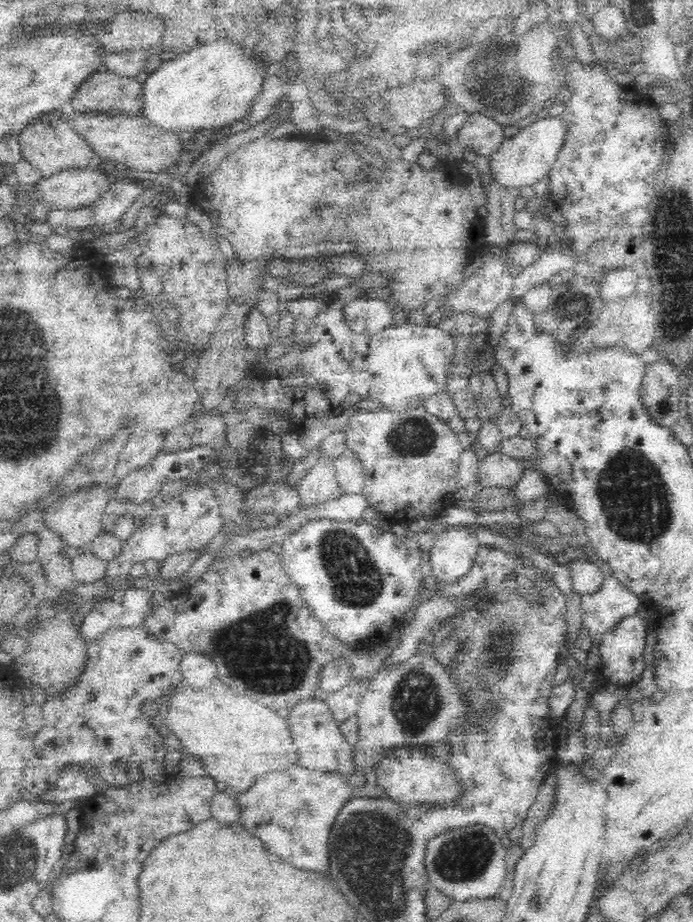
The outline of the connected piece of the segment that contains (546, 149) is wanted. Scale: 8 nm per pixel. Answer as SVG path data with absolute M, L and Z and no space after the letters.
M561 116L538 119L510 138L504 139L500 148L491 154L489 168L494 179L502 187L533 186L547 177L557 159L559 150L564 146L568 125Z

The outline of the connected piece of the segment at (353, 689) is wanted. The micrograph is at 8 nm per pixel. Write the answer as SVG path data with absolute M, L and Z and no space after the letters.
M354 679L344 689L326 694L324 701L339 724L357 716L357 710L370 681L370 679Z

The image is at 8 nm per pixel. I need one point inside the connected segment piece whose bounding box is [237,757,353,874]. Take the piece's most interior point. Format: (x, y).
(292, 812)

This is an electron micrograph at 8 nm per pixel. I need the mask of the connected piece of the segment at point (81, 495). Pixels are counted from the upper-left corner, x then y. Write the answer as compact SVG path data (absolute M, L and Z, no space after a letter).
M94 487L89 491L75 492L61 498L57 504L50 508L44 508L42 522L46 529L60 535L60 539L66 544L67 550L72 553L87 551L91 542L104 529L102 513L112 497L111 488Z

